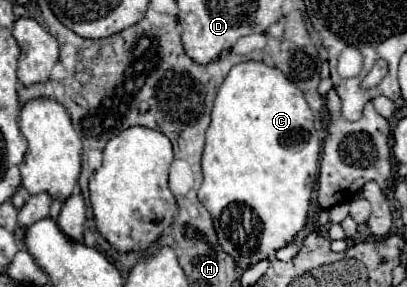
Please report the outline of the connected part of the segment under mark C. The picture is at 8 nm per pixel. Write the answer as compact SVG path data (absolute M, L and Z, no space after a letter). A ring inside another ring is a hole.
M247 61L247 63L235 65L229 71L229 75L225 77L223 85L217 91L213 113L211 113L211 125L207 129L207 143L205 143L205 151L203 151L203 185L199 189L199 201L207 207L207 211L213 217L213 225L215 225L215 233L219 237L219 245L223 247L223 251L227 255L231 255L235 259L235 263L241 269L249 269L251 265L267 259L271 253L279 251L281 247L293 243L295 235L307 225L311 193L313 193L313 187L315 187L315 179L319 175L319 149L321 149L321 143L319 143L319 135L313 127L313 113L311 113L303 93L293 83L289 83L289 79L285 79L285 75L277 67L269 67L269 65L259 63L259 61Z

